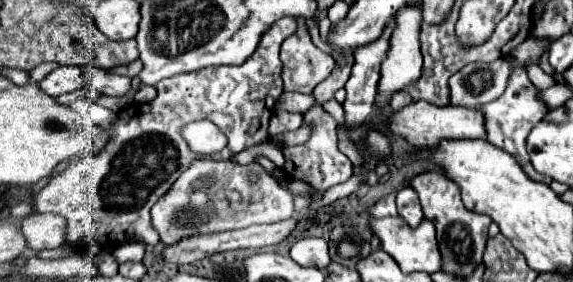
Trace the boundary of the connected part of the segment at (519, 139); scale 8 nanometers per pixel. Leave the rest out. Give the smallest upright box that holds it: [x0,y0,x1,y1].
[477,69,553,185]

